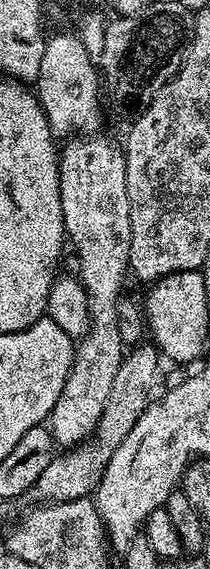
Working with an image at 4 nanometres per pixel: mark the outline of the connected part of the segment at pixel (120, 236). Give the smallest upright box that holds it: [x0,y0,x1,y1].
[50,133,132,449]

